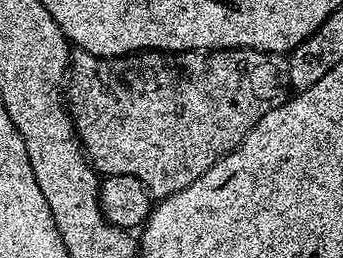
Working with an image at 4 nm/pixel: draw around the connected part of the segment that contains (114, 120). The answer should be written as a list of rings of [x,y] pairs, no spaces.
[[[233,47],[230,51],[139,51],[133,55],[121,55],[115,59],[105,59],[87,51],[77,49],[70,52],[70,66],[68,68],[68,110],[70,119],[74,123],[74,131],[78,140],[82,142],[82,150],[86,152],[90,166],[98,172],[99,176],[107,175],[134,175],[136,181],[146,186],[155,200],[161,201],[172,193],[180,193],[180,189],[188,189],[190,185],[216,161],[220,161],[229,151],[234,151],[244,137],[264,117],[264,113],[272,113],[280,104],[286,102],[291,94],[290,78],[288,77],[288,58],[282,53],[269,51],[253,51],[247,47]]]

